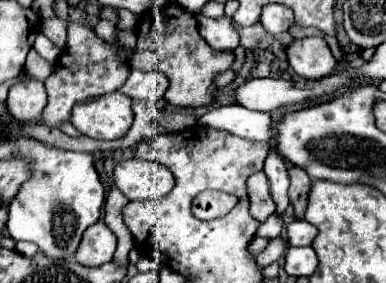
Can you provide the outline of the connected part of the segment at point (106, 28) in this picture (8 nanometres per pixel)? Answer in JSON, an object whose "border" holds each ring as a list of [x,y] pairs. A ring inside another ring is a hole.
{"border":[[[101,18],[101,20],[97,22],[97,26],[95,26],[95,33],[100,38],[103,38],[103,40],[112,42],[115,38],[114,23],[111,22],[111,20],[105,20],[105,18]]]}

